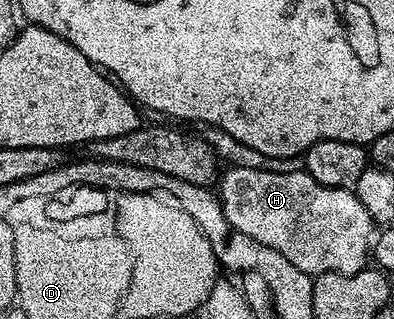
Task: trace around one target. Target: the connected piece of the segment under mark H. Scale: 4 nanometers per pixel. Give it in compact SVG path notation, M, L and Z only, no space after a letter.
M236 166L223 171L219 186L218 199L233 231L282 254L303 273L313 278L322 273L349 276L367 267L376 225L355 191L324 187L303 169L276 173Z

